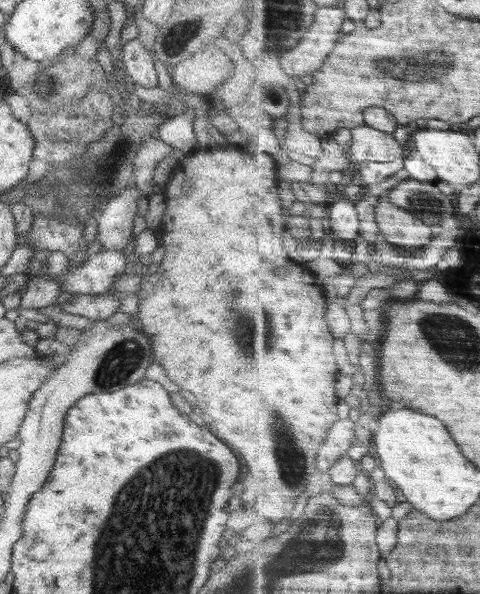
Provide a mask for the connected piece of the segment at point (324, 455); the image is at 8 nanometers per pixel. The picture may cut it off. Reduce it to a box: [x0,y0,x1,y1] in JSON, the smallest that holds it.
[317,417,357,472]

